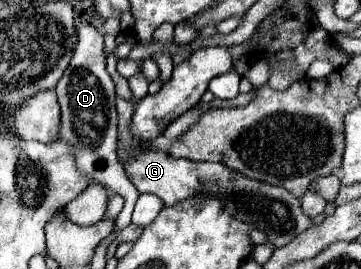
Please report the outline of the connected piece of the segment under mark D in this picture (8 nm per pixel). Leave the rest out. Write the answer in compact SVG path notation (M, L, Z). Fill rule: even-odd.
M92 25L78 27L78 43L72 53L72 61L64 71L62 79L56 85L58 103L62 109L62 123L60 123L60 139L66 139L76 147L76 165L80 171L90 175L94 183L102 183L108 191L118 193L126 199L124 209L116 217L116 231L130 225L130 217L134 211L134 203L138 199L136 187L128 181L122 163L116 155L116 125L118 113L114 105L114 81L106 71L106 53L104 53L104 37Z

